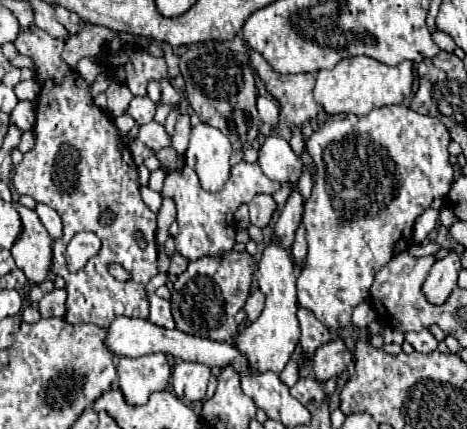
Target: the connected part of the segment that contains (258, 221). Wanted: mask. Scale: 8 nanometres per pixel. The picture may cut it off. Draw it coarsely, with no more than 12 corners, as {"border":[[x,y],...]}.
{"border":[[255,195],[249,203],[251,223],[267,227],[275,211],[271,195]]}

